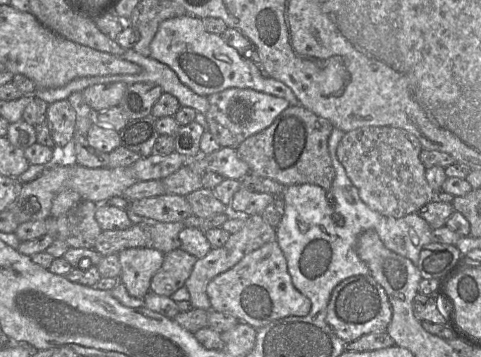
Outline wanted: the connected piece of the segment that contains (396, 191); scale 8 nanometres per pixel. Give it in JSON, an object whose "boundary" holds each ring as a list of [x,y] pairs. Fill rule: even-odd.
{"boundary":[[[368,126],[345,132],[337,147],[337,157],[365,204],[384,216],[401,218],[436,199],[425,176],[421,150],[420,142],[404,129]]]}

